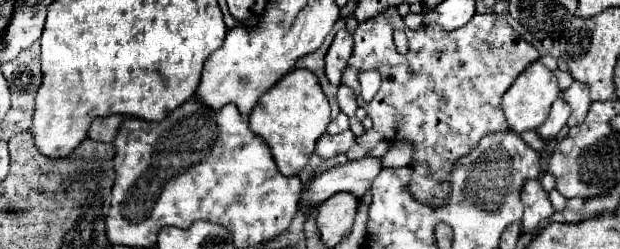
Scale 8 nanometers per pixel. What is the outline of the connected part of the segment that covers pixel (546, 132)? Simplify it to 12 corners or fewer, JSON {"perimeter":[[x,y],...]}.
{"perimeter":[[556,100],[538,136],[554,140],[570,116],[568,104]]}

